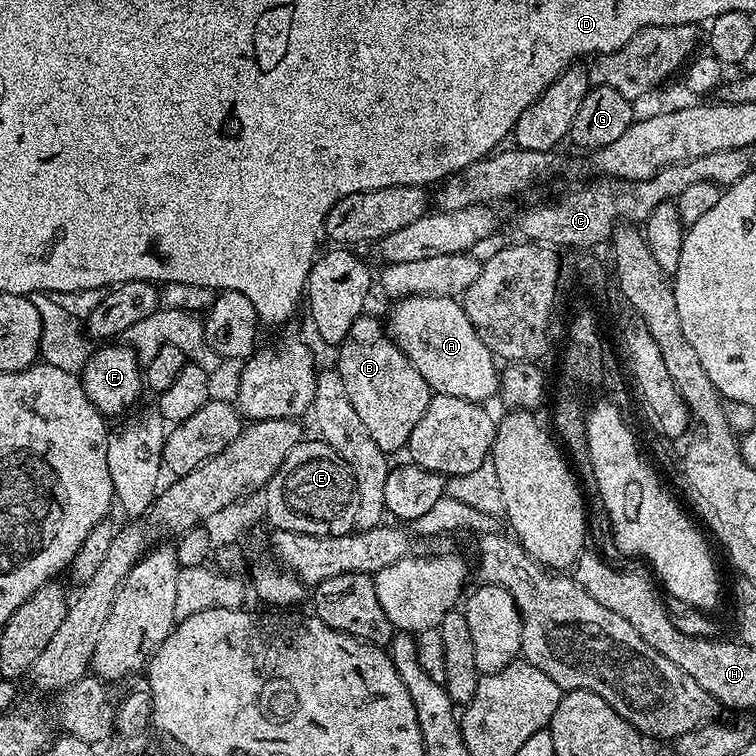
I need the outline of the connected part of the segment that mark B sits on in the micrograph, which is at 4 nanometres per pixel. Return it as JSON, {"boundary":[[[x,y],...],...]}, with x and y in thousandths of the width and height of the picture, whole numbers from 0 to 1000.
{"boundary":[[[491,415],[472,421],[447,459],[443,488],[458,509],[463,533],[468,536],[474,553],[479,553],[489,579],[495,579],[500,595],[520,601],[528,593],[529,597],[538,594],[542,574],[563,546],[565,534],[574,522],[563,500],[548,489],[537,468],[532,468],[513,443],[509,430],[504,425],[501,429]]]}

